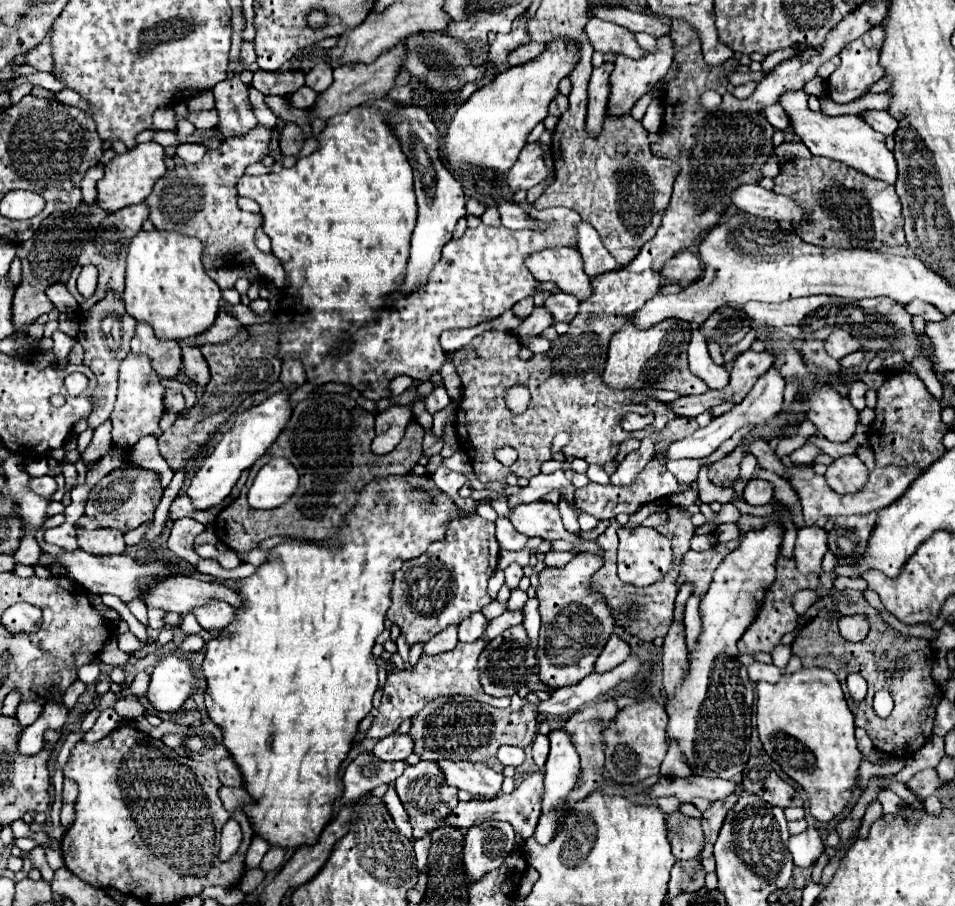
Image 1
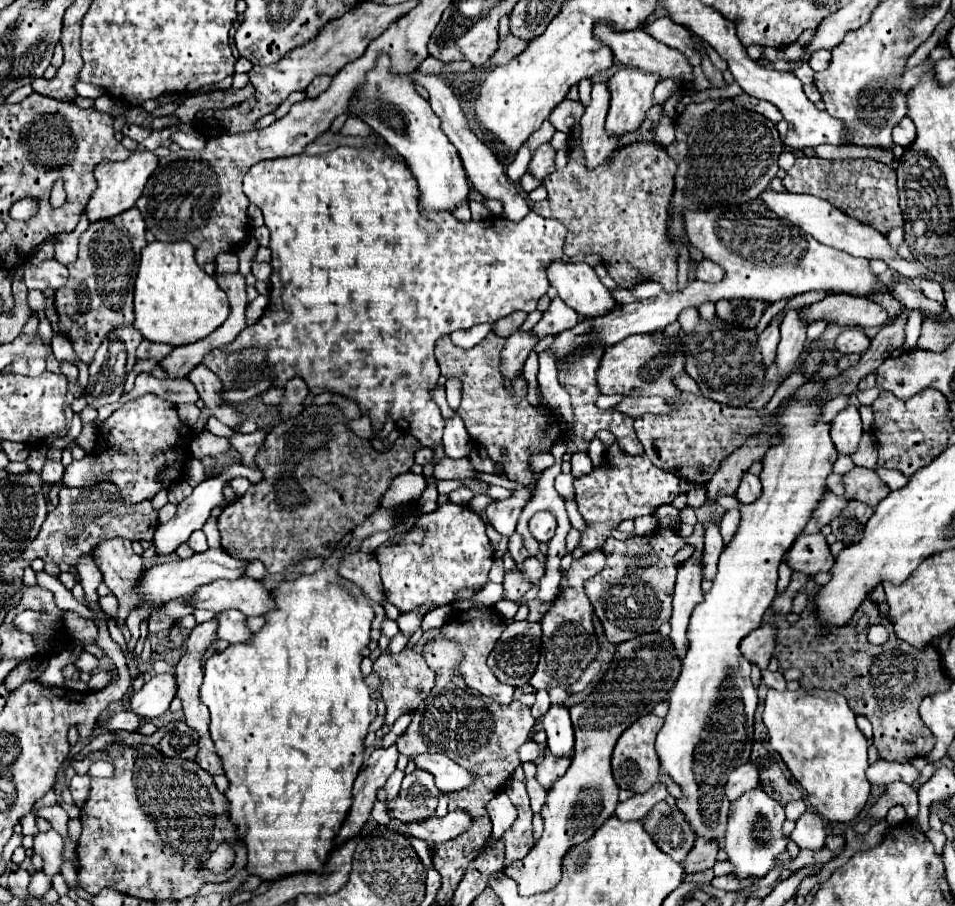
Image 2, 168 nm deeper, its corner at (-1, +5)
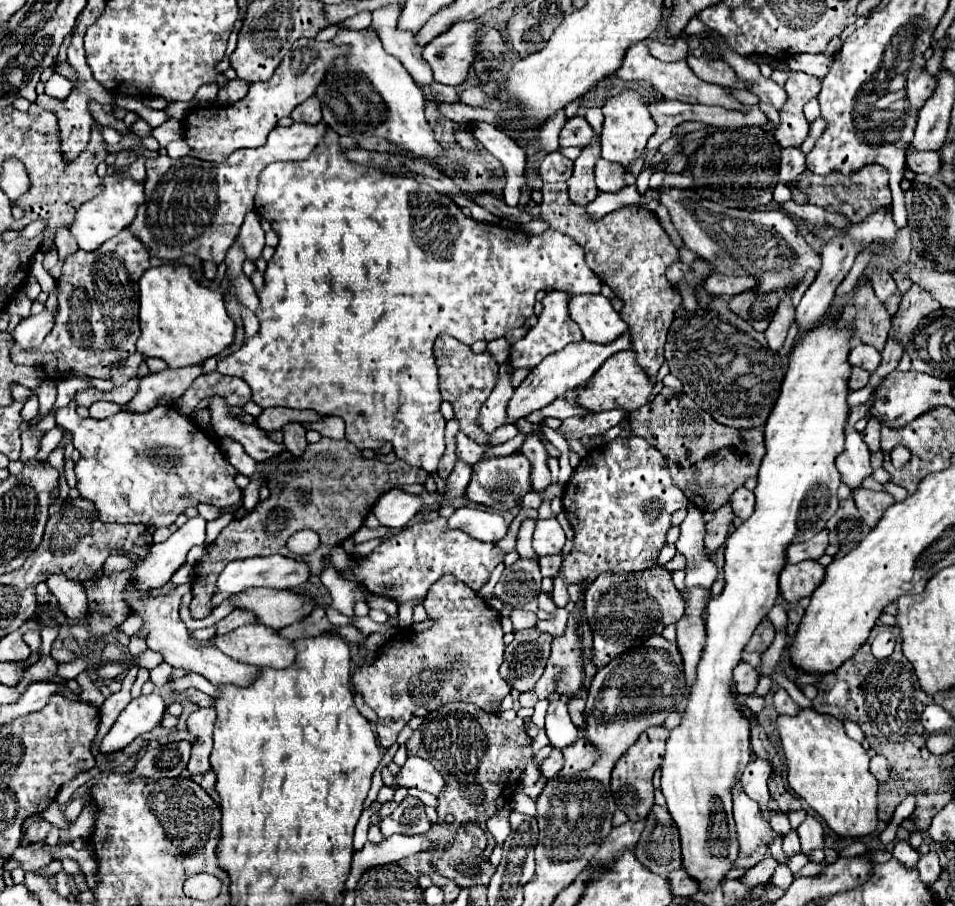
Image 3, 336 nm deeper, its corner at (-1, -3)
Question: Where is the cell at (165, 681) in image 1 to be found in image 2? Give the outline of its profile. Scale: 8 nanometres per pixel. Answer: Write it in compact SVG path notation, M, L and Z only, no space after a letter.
M173 673L155 675L149 683L143 685L141 691L137 691L131 697L133 711L143 719L153 719L153 717L161 717L169 709L169 705L171 711L181 710L182 702L175 697L177 695L175 679L177 677Z

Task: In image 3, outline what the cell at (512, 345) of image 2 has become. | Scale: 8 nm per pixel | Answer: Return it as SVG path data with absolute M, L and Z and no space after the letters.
M503 363L503 365L499 367L499 381L497 381L493 393L489 395L489 399L483 403L483 407L481 407L481 411L479 411L479 421L477 421L477 425L479 425L485 433L493 433L493 431L495 431L499 425L503 425L505 419L507 419L505 409L507 409L507 403L509 403L509 399L511 399L511 395L513 395L513 391L515 391L515 389L511 387L511 383L509 383L511 375L513 375L513 367L511 367L509 363Z

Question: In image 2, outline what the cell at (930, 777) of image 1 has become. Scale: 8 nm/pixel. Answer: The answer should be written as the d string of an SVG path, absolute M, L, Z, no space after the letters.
M877 761L867 769L869 783L885 785L891 781L905 781L907 785L913 785L921 777L921 771L915 769L911 763L891 763L891 761Z

